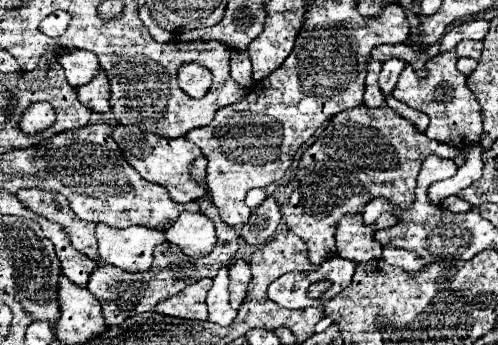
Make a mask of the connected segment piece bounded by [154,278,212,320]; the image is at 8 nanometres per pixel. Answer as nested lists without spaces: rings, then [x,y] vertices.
[[[210,278],[198,280],[196,284],[190,284],[184,288],[180,294],[156,304],[158,314],[166,316],[176,316],[176,318],[192,318],[192,320],[206,320],[208,310],[206,310],[206,294],[212,286]]]

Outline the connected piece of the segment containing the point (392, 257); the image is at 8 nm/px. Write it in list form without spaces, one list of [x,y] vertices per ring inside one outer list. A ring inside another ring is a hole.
[[[384,246],[382,260],[392,266],[404,268],[408,274],[416,274],[426,264],[420,256],[416,256],[416,252],[410,252],[404,248],[394,248],[394,246]]]

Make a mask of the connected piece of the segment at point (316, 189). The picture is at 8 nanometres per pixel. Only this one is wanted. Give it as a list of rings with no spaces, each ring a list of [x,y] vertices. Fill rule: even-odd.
[[[366,106],[344,110],[328,120],[314,144],[300,156],[296,176],[286,186],[286,200],[280,212],[288,230],[306,242],[310,262],[320,266],[324,260],[336,256],[334,230],[340,216],[362,214],[368,200],[376,196],[392,200],[396,208],[408,208],[408,204],[412,204],[416,172],[420,172],[424,158],[430,154],[456,158],[458,152],[460,150],[454,146],[438,144],[416,132],[408,120],[396,116],[388,106],[378,110]],[[368,174],[400,174],[400,178],[376,184]]]

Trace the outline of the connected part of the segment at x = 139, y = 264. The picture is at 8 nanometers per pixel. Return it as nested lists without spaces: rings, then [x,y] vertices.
[[[98,224],[100,262],[108,262],[128,272],[146,272],[152,264],[154,246],[162,242],[166,242],[164,232],[146,226],[112,230],[110,226]]]

